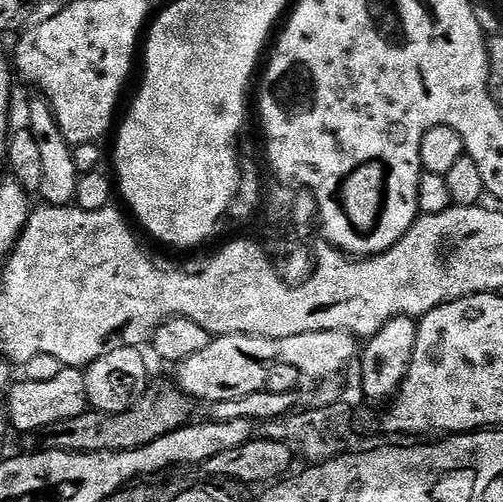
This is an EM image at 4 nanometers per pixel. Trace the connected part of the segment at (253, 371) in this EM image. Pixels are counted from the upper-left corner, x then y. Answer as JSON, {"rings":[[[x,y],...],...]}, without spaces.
{"rings":[[[219,335],[213,337],[207,349],[176,364],[176,386],[194,400],[206,399],[209,405],[223,401],[235,401],[247,397],[247,393],[266,390],[269,374],[277,362],[278,340],[258,335]]]}

